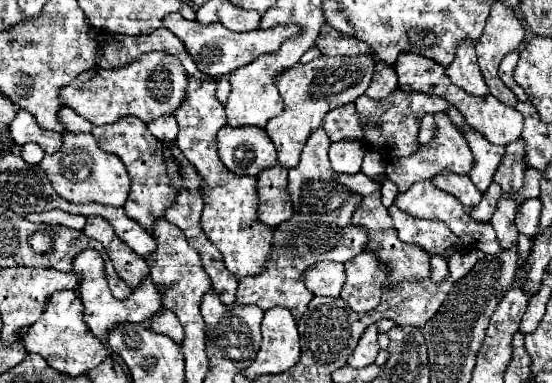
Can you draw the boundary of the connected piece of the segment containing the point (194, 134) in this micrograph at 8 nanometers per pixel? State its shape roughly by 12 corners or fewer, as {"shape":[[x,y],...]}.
{"shape":[[192,79],[176,145],[204,181],[200,227],[238,279],[258,275],[272,229],[256,179],[218,159],[216,81]]}

